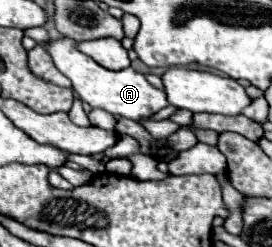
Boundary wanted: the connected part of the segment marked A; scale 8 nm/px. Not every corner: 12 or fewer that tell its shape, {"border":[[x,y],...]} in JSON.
{"border":[[64,36],[42,44],[92,108],[142,124],[168,106],[134,68],[112,72]]}

